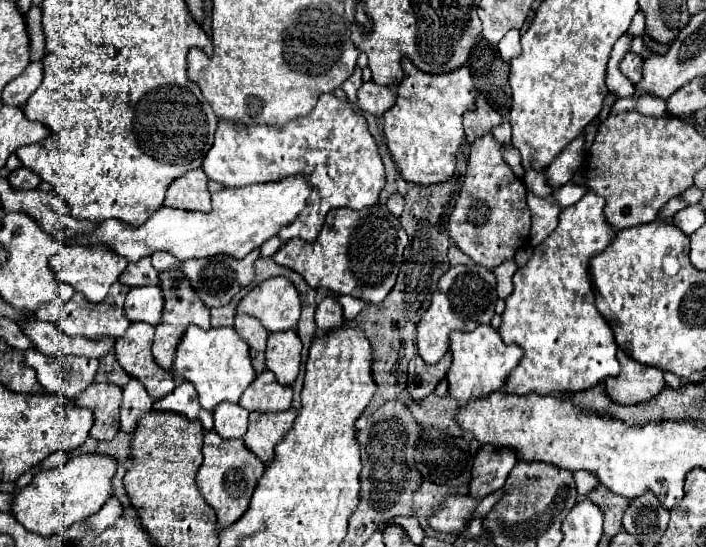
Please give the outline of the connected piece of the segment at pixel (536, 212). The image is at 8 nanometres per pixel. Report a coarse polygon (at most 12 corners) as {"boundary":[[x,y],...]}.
{"boundary":[[527,193],[531,243],[557,227],[561,207],[551,195]]}

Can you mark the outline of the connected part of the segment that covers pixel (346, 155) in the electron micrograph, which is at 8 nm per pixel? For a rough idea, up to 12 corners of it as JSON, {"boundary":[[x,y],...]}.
{"boundary":[[321,95],[283,131],[221,119],[201,169],[227,187],[305,171],[313,241],[385,185],[365,117]]}

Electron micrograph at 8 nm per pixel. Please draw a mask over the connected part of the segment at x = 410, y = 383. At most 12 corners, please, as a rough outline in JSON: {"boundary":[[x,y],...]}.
{"boundary":[[451,351],[435,365],[419,355],[409,363],[407,389],[415,401],[445,379]]}

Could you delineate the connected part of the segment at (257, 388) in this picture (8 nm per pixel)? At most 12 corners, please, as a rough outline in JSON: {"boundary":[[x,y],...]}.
{"boundary":[[265,369],[245,389],[247,411],[285,411],[293,389]]}

